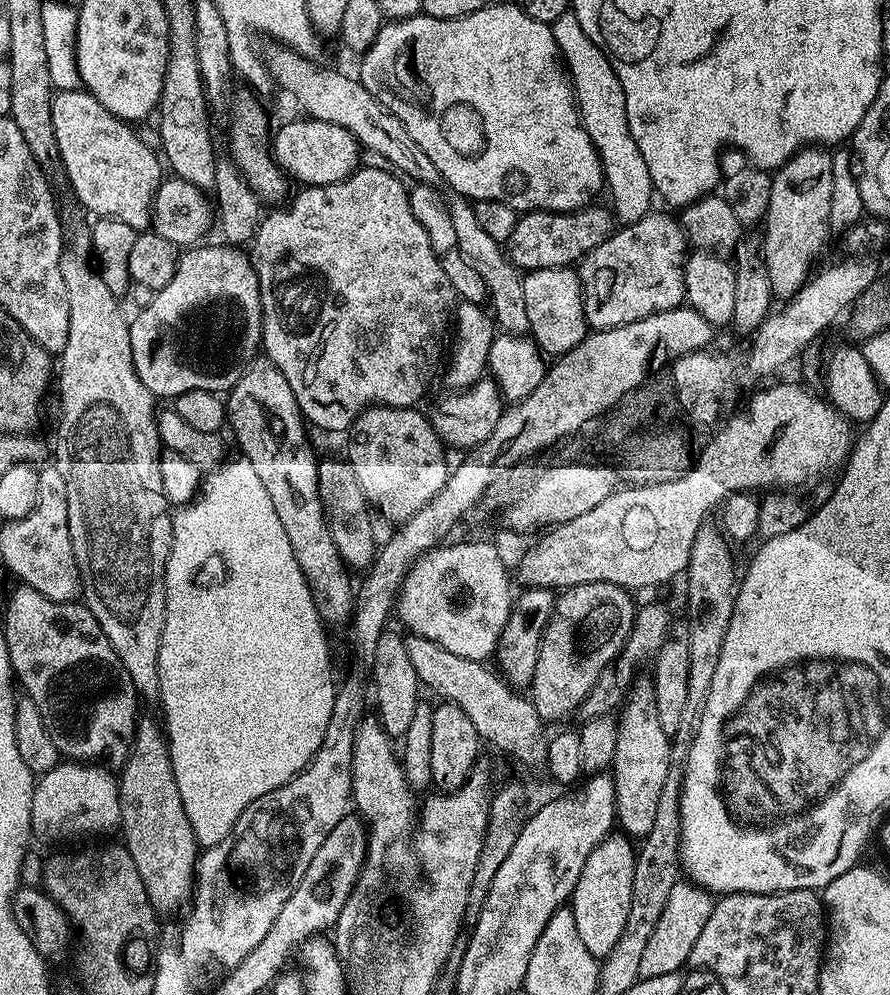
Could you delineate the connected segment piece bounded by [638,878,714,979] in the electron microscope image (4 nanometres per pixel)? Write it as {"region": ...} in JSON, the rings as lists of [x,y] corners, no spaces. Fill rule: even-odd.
{"region":[[[687,879],[677,880],[674,890],[670,890],[670,898],[666,902],[666,910],[662,910],[662,918],[658,918],[658,926],[654,926],[654,934],[646,942],[642,959],[638,966],[640,979],[655,978],[662,974],[676,974],[688,964],[690,950],[694,950],[694,942],[702,935],[706,927],[714,903],[713,893],[699,884]]]}

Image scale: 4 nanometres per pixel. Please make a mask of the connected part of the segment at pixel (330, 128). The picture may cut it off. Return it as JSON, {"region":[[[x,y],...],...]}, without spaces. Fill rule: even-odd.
{"region":[[[301,119],[282,125],[277,132],[275,129],[270,140],[272,156],[285,177],[293,181],[296,179],[297,185],[317,188],[342,182],[361,167],[362,148],[350,130],[334,125],[333,122]]]}

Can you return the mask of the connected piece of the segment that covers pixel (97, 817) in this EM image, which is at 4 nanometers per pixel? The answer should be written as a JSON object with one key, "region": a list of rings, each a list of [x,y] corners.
{"region":[[[61,762],[54,770],[43,773],[32,789],[32,835],[44,840],[80,840],[83,836],[104,836],[120,826],[120,785],[107,767],[96,762]]]}

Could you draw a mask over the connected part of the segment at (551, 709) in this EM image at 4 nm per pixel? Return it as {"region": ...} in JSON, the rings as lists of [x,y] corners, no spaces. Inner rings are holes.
{"region":[[[586,582],[563,589],[557,595],[552,617],[544,627],[544,637],[540,640],[538,662],[534,666],[534,679],[530,685],[530,699],[541,720],[564,720],[571,712],[573,715],[594,684],[600,681],[604,668],[619,656],[635,626],[638,604],[632,601],[632,596],[629,589],[610,582]]]}

